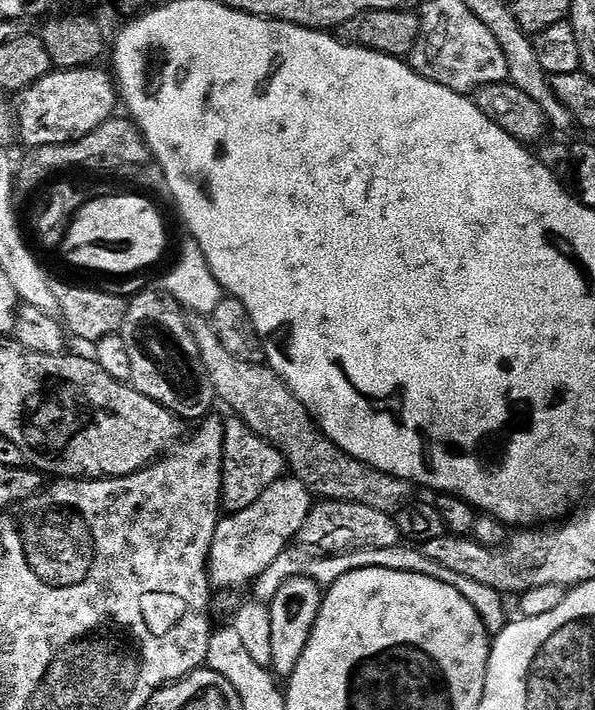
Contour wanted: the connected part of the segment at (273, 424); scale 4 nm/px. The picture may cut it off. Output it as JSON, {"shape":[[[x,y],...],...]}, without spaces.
{"shape":[[[193,315],[190,331],[198,346],[200,367],[212,383],[212,391],[226,407],[239,416],[246,426],[258,434],[267,444],[273,444],[290,469],[291,475],[308,487],[313,497],[320,500],[345,500],[374,510],[395,513],[409,499],[407,480],[387,476],[346,454],[320,431],[313,415],[304,408],[288,385],[264,364],[251,364],[236,360],[214,334],[211,323],[203,315]]]}

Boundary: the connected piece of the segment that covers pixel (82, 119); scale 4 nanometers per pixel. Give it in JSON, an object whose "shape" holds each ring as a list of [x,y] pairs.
{"shape":[[[100,66],[87,68],[66,68],[53,70],[29,88],[24,88],[14,100],[14,128],[18,140],[25,144],[25,149],[41,148],[51,144],[68,144],[72,140],[81,140],[86,134],[98,130],[102,122],[113,119],[117,104],[118,89],[111,71],[103,72]]]}

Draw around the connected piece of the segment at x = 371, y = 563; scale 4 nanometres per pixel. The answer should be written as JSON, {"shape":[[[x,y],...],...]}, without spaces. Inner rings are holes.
{"shape":[[[406,544],[384,548],[365,548],[354,552],[337,553],[329,557],[316,556],[311,560],[313,561],[306,568],[306,574],[324,588],[331,587],[331,584],[336,582],[338,578],[344,577],[346,574],[358,569],[380,568],[402,570],[406,573],[425,574],[427,577],[434,578],[436,581],[445,582],[447,585],[454,586],[474,606],[475,612],[482,618],[483,625],[486,626],[489,635],[495,636],[500,633],[508,623],[506,608],[503,602],[505,599],[501,593],[494,591],[492,587],[484,586],[480,582],[473,582],[468,578],[463,578],[461,575],[451,573],[450,570],[443,569],[439,564],[432,563],[432,561],[426,558],[421,549]]]}

